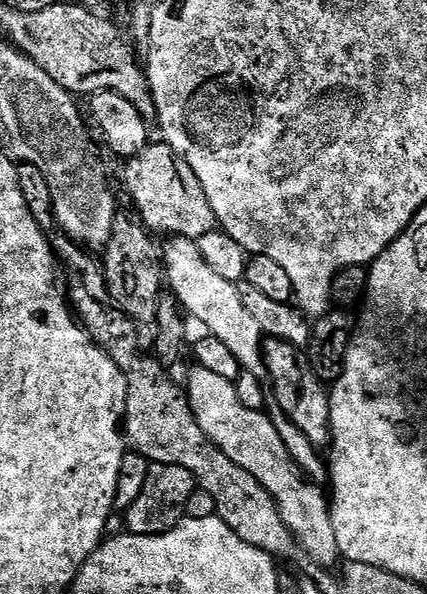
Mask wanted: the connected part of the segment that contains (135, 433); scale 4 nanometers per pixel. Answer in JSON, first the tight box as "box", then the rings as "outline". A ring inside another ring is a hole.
{"box":[17,164,299,558],"outline":[[[18,164],[17,169],[20,194],[24,194],[24,202],[28,202],[32,218],[36,218],[36,222],[42,225],[43,232],[49,234],[50,247],[61,257],[65,267],[67,264],[78,275],[78,280],[82,283],[82,289],[78,292],[82,301],[78,304],[79,309],[77,308],[81,323],[90,337],[97,340],[103,350],[113,356],[118,368],[126,376],[124,436],[129,447],[153,463],[184,466],[184,470],[193,474],[195,485],[212,494],[212,502],[216,502],[218,507],[216,513],[218,519],[225,522],[228,530],[236,534],[236,538],[244,538],[248,546],[256,546],[275,558],[281,557],[280,555],[299,555],[298,543],[288,530],[288,526],[284,526],[280,510],[268,494],[268,490],[264,490],[264,486],[260,486],[260,482],[256,482],[256,478],[252,478],[248,470],[240,470],[240,466],[236,466],[236,462],[232,462],[232,458],[221,452],[207,438],[204,430],[200,430],[183,385],[179,381],[177,384],[153,355],[141,356],[138,353],[140,347],[138,330],[131,320],[127,320],[123,312],[110,305],[110,291],[106,285],[103,265],[99,261],[97,264],[89,256],[91,253],[71,240],[65,232],[55,230],[52,194],[48,190],[44,174],[40,174],[40,170],[31,164]]]}

